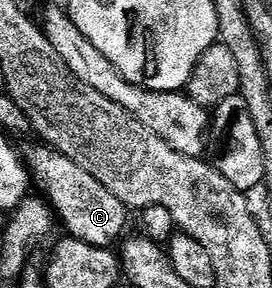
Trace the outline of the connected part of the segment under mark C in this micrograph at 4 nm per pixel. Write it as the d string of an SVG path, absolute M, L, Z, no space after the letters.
M35 142L22 148L22 159L31 175L40 183L43 195L46 197L53 213L64 219L68 227L67 235L74 240L81 240L95 248L111 249L121 243L124 231L128 228L130 209L123 204L94 174L86 174L78 162L70 162L62 153L55 152L43 142Z

